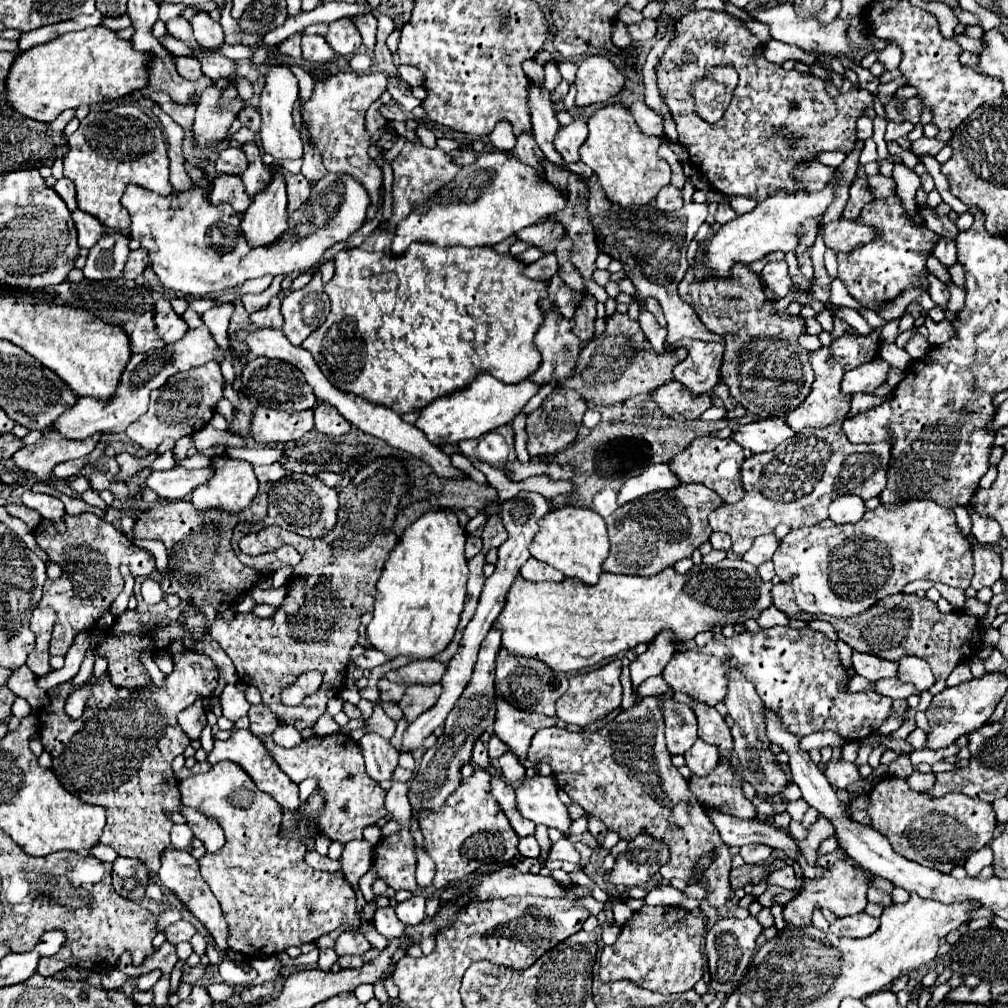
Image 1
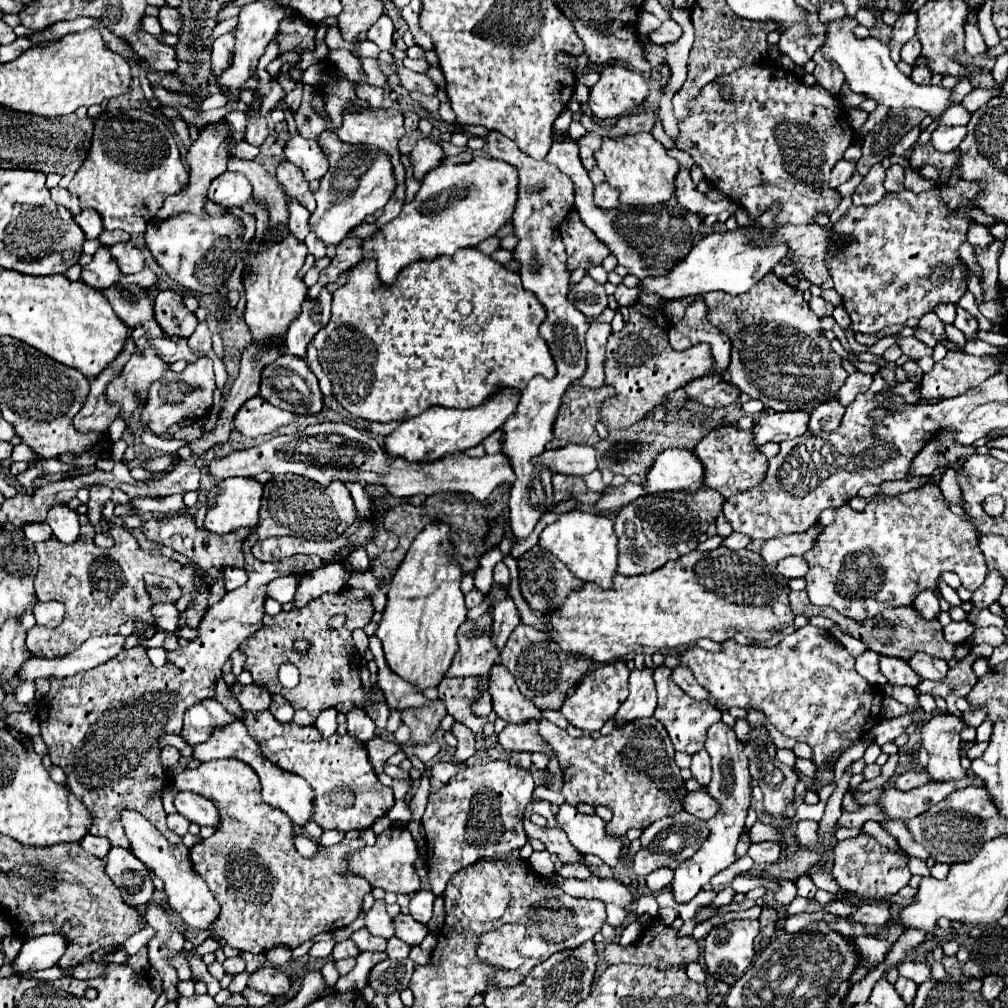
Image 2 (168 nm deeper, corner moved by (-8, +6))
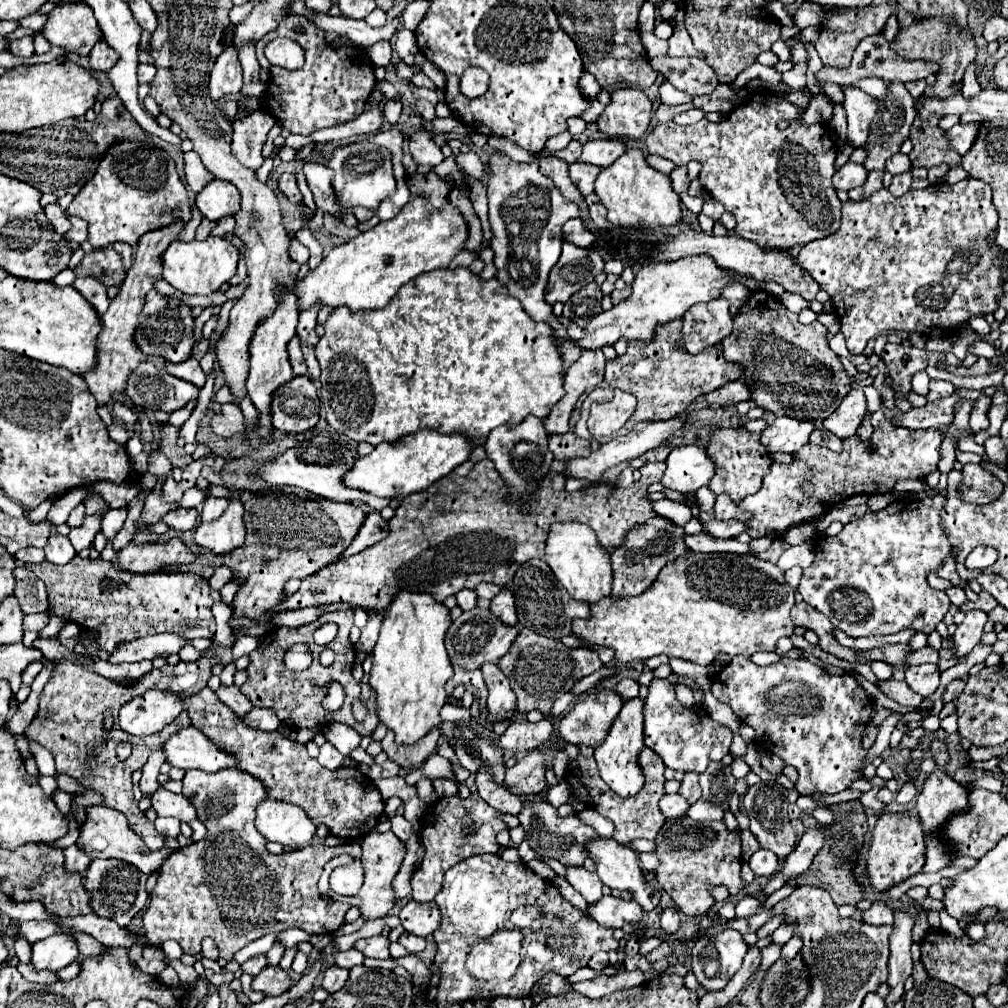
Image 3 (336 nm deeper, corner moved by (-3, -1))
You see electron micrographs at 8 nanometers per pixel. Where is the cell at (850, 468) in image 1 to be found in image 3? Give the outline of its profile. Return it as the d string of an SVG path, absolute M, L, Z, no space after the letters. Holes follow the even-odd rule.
M883 412L867 414L867 418L873 426L873 436L869 440L861 440L855 434L849 440L843 440L843 450L837 454L825 446L805 444L793 454L793 462L771 464L769 474L763 478L761 490L747 496L739 504L743 512L751 514L751 518L743 522L747 526L747 534L751 538L767 536L775 540L791 526L815 522L847 496L871 490L873 494L885 494L893 492L899 480L923 480L937 470L941 460L941 442L945 436L953 438L955 442L975 436L973 430L955 428L953 422L943 428L935 426L927 430L911 430L891 424Z

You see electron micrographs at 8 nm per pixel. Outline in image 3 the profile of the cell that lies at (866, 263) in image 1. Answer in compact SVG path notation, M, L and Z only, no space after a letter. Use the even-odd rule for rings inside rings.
M965 178L957 184L931 184L925 190L909 190L901 198L893 198L889 190L875 192L869 198L859 200L859 202L845 202L843 204L843 216L839 230L833 232L833 236L825 236L821 240L813 240L805 244L797 256L799 266L803 266L821 286L831 296L831 302L835 306L835 314L841 320L841 332L847 338L847 348L851 354L861 354L871 338L877 338L887 332L919 332L919 334L935 334L935 336L951 336L959 324L967 322L971 316L985 316L989 312L997 310L997 296L1001 296L1001 252L995 246L993 250L989 248L989 236L997 228L997 210L993 208L991 202L991 188L989 184L975 180L975 178Z

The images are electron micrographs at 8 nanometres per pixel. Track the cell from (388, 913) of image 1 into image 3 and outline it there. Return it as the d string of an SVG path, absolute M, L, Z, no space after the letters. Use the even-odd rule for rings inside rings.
M403 932L401 938L399 938L399 944L403 944L409 954L417 954L417 952L425 950L425 944L427 944L427 942L425 942L425 938L421 938L421 936L413 936L411 932Z

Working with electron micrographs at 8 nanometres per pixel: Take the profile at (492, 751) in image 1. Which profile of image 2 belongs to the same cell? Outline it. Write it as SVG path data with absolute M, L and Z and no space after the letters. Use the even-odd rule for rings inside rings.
M528 721L528 723L520 723L520 725L506 725L504 731L498 733L498 743L506 749L506 751L528 751L528 753L534 753L534 751L540 751L540 753L546 753L550 755L552 759L552 765L550 765L550 771L560 777L560 767L556 767L558 759L556 759L556 753L554 749L540 737L538 733L538 723L536 721Z

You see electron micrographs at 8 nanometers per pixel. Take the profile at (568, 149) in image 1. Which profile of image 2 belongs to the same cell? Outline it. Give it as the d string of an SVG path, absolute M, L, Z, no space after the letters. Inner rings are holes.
M588 133L584 139L580 139L580 143L578 143L578 147L580 147L580 159L582 159L582 165L586 167L586 171L590 171L590 169L596 167L594 153L600 149L600 145L602 145L602 139L594 137L594 133Z

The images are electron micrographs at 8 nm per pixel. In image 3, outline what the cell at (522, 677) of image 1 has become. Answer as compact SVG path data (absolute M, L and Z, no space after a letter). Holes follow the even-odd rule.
M523 628L517 634L517 640L513 642L511 650L499 660L497 666L509 678L511 688L517 694L519 712L541 710L543 714L549 714L553 702L565 692L569 692L573 682L597 672L603 666L603 662L599 660L597 652L589 648L567 648L559 640L545 638L541 634L531 632L529 628Z

